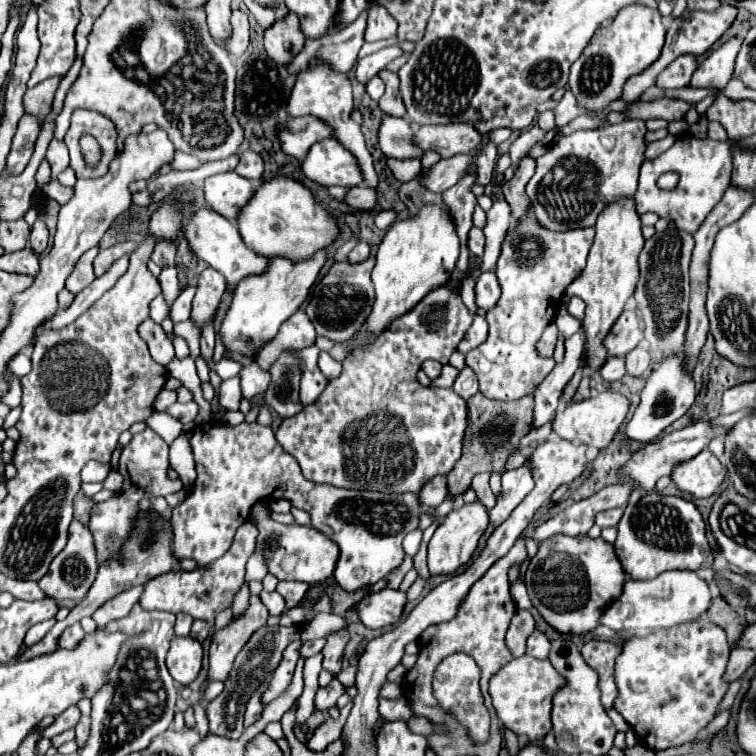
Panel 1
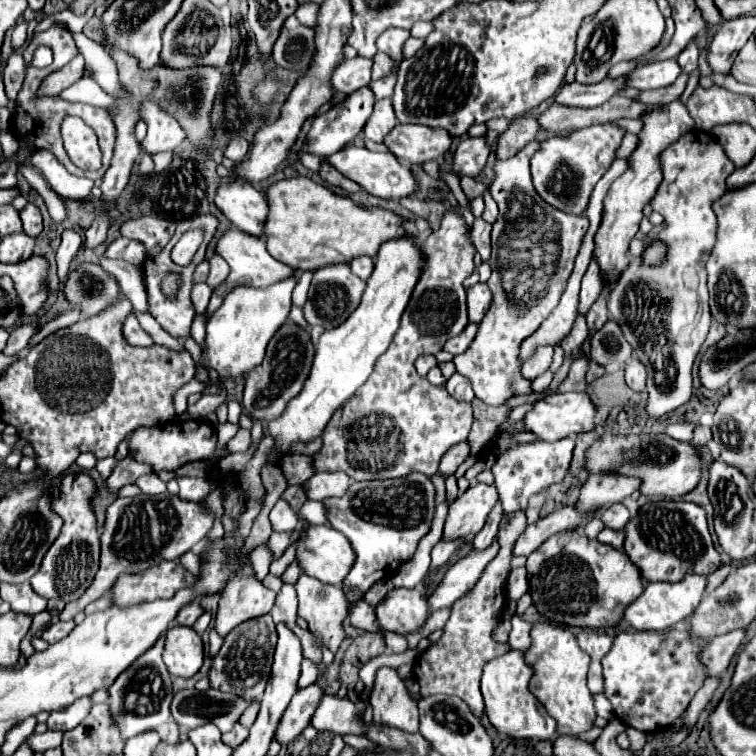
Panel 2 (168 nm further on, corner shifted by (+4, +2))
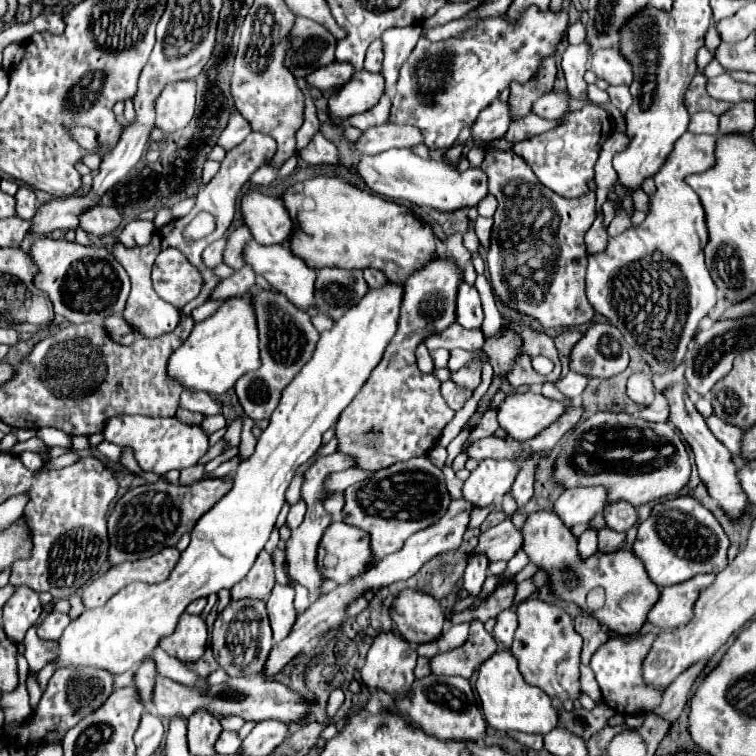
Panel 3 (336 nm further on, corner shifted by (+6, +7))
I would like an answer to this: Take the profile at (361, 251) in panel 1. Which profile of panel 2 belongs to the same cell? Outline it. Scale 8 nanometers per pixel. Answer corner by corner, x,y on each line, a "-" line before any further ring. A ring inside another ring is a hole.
362,255
362,257
354,257
354,259
350,261
350,267
352,267
352,271
354,271
360,279
366,281
366,279
370,277
372,269
374,269
374,261
372,261
370,257

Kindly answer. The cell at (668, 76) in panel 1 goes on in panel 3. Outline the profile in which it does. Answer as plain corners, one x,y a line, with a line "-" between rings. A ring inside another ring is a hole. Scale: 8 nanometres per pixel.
600,48
592,52
588,60
588,68
600,80
606,80
610,86
620,86
620,84
630,86
632,82
632,70
628,62
624,62
622,54
614,48

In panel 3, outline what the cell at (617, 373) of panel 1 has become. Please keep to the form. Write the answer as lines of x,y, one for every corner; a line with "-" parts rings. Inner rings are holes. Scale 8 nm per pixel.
568,372
564,378
560,378
560,380
556,382
556,388
558,388
566,398
578,400
578,398
582,396
586,384
588,384
588,378
584,378
582,374
572,374
572,372

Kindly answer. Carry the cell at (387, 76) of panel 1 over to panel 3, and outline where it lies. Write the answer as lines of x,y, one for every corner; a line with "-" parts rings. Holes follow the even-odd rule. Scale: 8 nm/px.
374,40
366,52
366,62
364,62
364,68
368,72
380,72
382,68
382,42
380,40

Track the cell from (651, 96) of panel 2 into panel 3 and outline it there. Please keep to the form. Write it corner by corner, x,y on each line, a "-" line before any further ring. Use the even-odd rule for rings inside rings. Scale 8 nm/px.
610,86
606,92
608,92
612,104
614,104
622,114
624,114
624,112
628,110
628,106
632,104
632,96
630,96
628,86

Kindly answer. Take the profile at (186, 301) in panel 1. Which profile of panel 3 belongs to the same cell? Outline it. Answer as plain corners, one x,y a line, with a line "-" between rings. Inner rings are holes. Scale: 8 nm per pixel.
220,238
220,240
212,242
212,244
204,250
202,258
204,258
204,264
206,264
208,268
216,268
218,264
222,264
222,252
224,252
224,246
226,246
226,238

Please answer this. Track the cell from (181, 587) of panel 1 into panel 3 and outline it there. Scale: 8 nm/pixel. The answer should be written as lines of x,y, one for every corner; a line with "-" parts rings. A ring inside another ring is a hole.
170,546
150,558
110,566
102,576
98,576
84,588
82,592
84,608
104,606
108,598
112,598
118,590
122,590
132,582
148,582
148,584
162,582
172,572
172,566
176,566
178,556
180,552
174,546

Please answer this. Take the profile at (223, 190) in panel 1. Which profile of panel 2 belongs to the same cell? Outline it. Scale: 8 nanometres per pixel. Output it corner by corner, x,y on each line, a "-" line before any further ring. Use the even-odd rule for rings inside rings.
242,179
222,181
216,189
214,203
234,227
250,235
262,235
268,205
262,191
254,185

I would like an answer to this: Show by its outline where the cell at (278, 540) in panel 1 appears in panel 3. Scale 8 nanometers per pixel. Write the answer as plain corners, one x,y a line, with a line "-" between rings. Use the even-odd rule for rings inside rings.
334,522
320,542
318,566
322,576
346,584
364,574
374,562
370,534
346,522

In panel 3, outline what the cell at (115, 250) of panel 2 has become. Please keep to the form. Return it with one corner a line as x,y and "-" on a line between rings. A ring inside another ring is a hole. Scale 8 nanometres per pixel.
134,220
134,222
124,226
124,230
118,236
118,240
124,242
124,246
142,246
144,242
148,242
148,238
152,238
154,230
156,230
154,222

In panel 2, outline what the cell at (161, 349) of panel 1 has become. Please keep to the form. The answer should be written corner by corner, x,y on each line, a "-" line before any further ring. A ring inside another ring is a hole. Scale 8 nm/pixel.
130,315
126,319
126,323
124,323
124,335
126,335
128,343
138,345
138,347
152,347
154,345
154,339
142,329
142,325
136,319
136,315

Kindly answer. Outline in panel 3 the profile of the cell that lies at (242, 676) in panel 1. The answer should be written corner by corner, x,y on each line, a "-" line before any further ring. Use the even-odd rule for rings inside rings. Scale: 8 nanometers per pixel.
236,600
230,602
216,618
212,630
212,650
216,662
230,674
230,676
252,676
260,674
264,662
272,650
272,630
268,622
266,602
264,600
-
230,616
232,616
232,630
230,630

